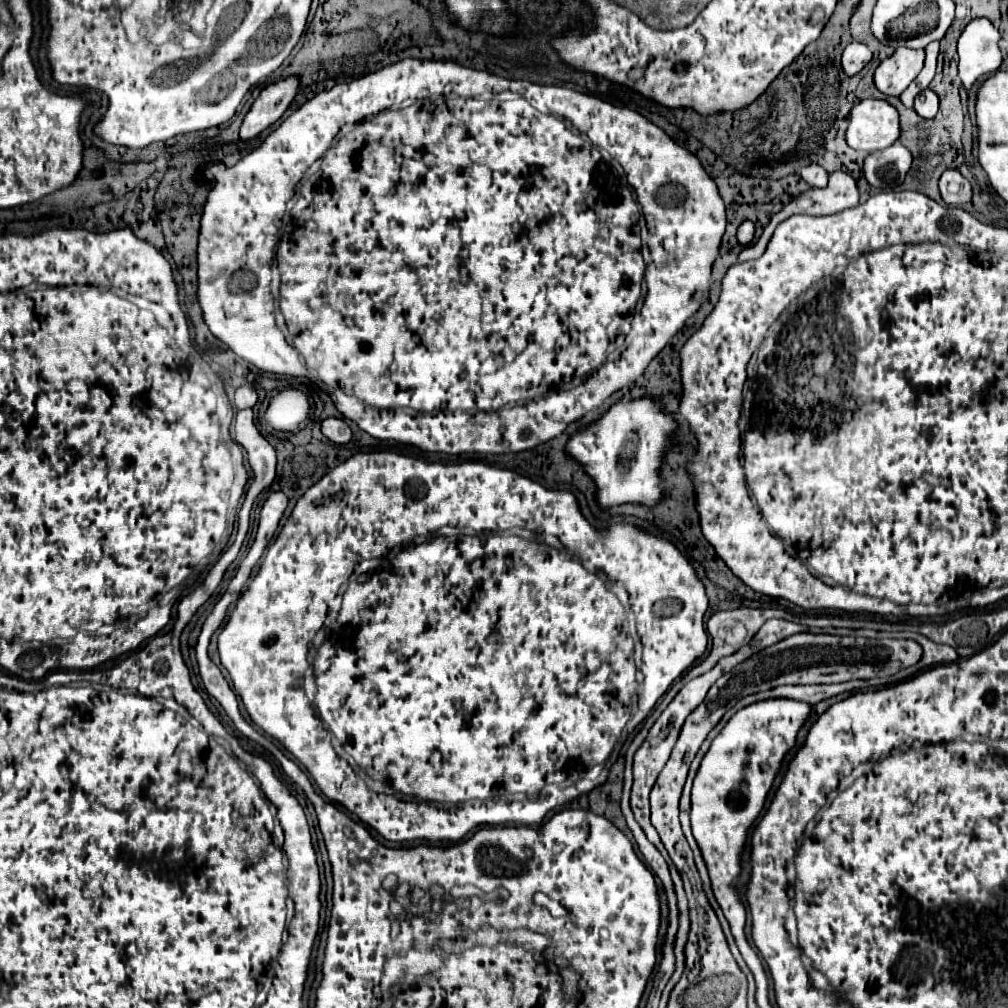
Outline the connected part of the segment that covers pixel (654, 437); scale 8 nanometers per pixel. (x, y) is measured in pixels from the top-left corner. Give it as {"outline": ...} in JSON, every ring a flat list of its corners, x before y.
{"outline":[[633,400,631,404,615,404,591,428,571,436,567,450,577,458,599,486,597,500,601,506,617,506,623,502,641,502,653,506,661,496,661,456,671,448,675,422,661,412,657,400]]}

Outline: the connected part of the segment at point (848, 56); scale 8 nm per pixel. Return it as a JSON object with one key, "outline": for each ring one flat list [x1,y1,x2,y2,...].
{"outline":[[851,42,847,48,845,48,845,52,843,52,843,58,841,58,841,66,843,66,843,72,847,74,847,76,855,76,855,74,859,74,863,68,865,68,865,64,871,60,871,50,865,46,865,44,861,44,861,42]]}

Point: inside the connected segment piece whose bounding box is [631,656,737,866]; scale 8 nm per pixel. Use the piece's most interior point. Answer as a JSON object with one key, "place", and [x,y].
{"place":[654,752]}

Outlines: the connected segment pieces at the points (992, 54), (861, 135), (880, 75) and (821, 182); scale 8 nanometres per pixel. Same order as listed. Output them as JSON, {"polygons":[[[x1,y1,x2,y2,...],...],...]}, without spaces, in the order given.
{"polygons":[[[975,18,965,26,965,30,961,32,961,36,957,40,959,76,961,76,961,82,965,88,971,88,981,76,987,76,1001,66,1001,50,997,46,999,40,1001,40,999,30,987,18]],[[863,100,851,110,847,144,855,150,877,152,899,138,899,114,885,100]],[[899,48,883,60,875,70,875,86,885,96,899,96,921,72,925,60,923,50,911,50,911,48]],[[811,164,811,166,807,166,807,168,801,170,801,176,803,176,803,180,805,180,809,186,825,188,825,186,827,186,827,176,829,176,829,174,827,174,821,166]]]}

